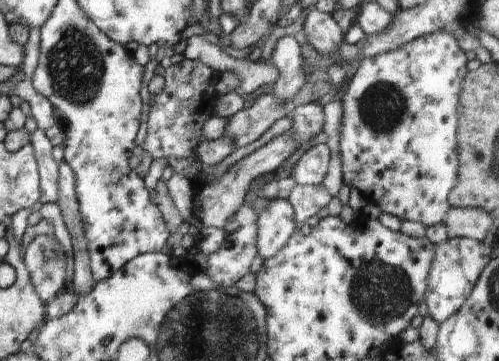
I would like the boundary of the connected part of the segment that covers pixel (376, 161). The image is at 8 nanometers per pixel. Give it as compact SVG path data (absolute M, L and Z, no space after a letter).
M449 30L431 32L405 43L400 49L363 59L342 95L342 123L340 123L338 147L340 148L340 157L342 157L344 184L350 188L356 187L362 196L373 201L380 211L390 213L390 215L398 217L401 221L416 221L426 225L426 227L442 223L442 219L446 217L446 213L450 211L451 207L448 195L450 195L456 181L458 181L458 140L456 139L456 131L458 131L458 95L460 95L460 89L462 89L464 76L469 72L466 63L468 61L466 60L465 51L460 49L458 42Z

